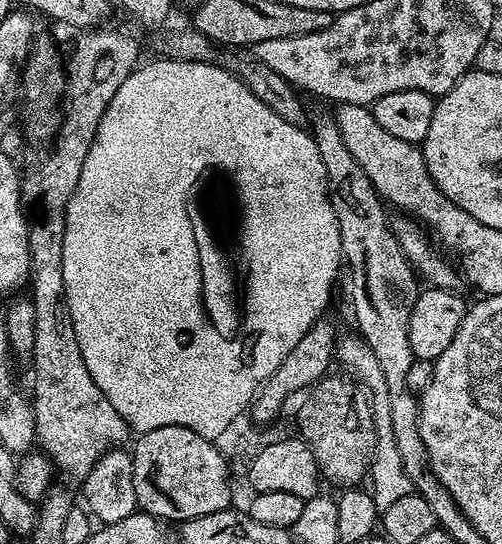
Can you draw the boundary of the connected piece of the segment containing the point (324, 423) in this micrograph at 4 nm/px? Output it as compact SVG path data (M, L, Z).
M327 376L305 395L306 403L298 410L296 430L316 456L319 475L337 488L354 488L370 473L378 426L369 400L361 394L363 391L353 381L342 378Z

